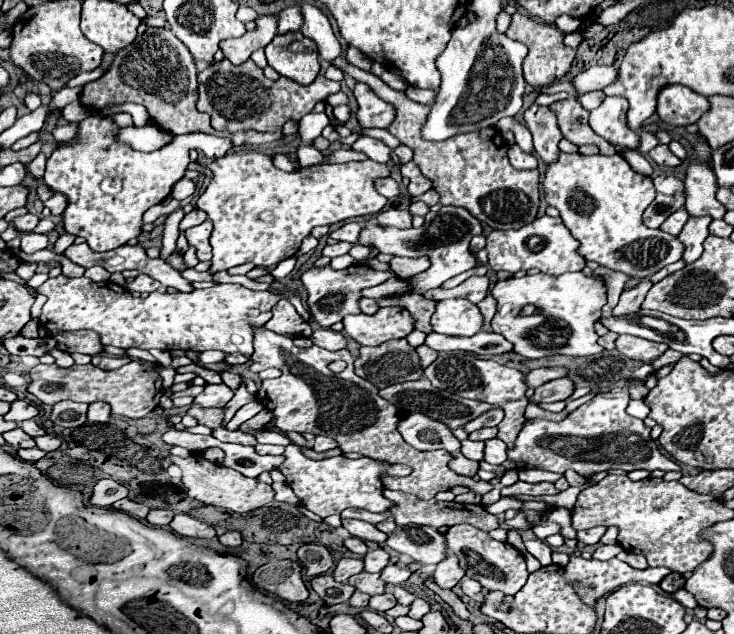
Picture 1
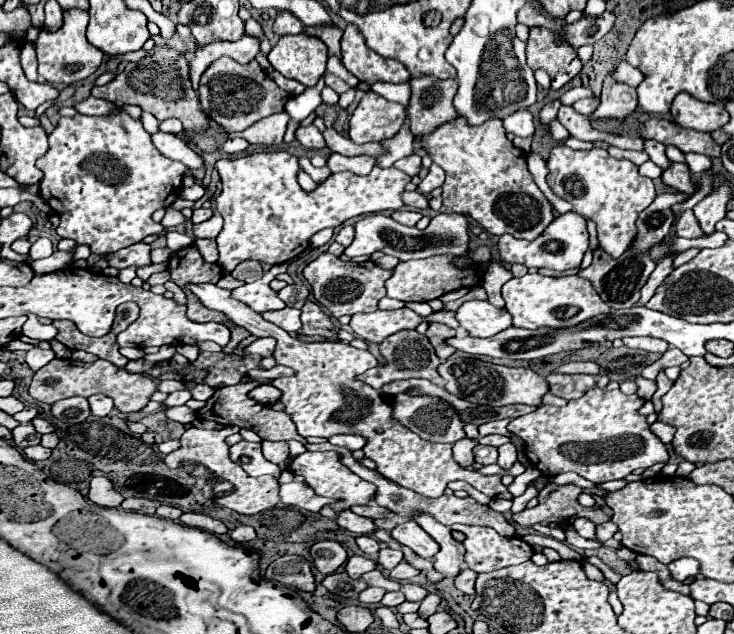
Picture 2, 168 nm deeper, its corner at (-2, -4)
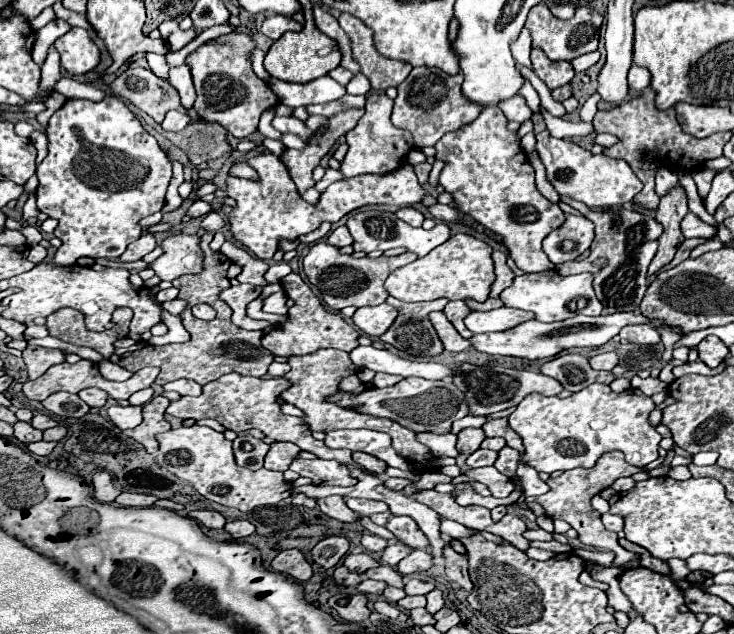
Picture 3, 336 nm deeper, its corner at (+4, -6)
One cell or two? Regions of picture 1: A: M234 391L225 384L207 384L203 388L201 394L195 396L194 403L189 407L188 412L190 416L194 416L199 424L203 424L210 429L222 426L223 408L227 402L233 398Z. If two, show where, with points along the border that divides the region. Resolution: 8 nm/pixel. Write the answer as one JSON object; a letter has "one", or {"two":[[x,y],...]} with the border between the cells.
{"A":{"two":[[193,404],[208,407],[222,409]]}}

